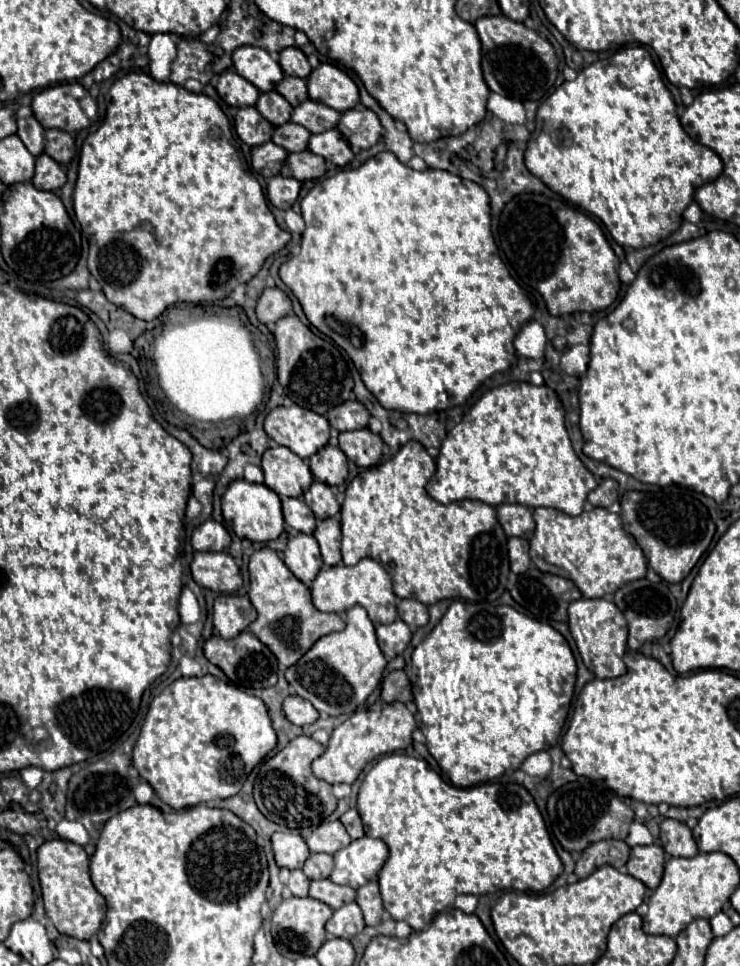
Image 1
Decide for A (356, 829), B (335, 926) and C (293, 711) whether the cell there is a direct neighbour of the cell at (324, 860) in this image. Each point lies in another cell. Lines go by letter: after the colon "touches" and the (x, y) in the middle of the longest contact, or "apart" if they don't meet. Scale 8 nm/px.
A: apart
B: apart
C: apart

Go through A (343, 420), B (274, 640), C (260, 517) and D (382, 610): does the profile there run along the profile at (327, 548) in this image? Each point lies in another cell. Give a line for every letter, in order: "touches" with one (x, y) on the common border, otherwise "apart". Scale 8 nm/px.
A: apart
B: apart
C: apart
D: touches (333, 564)

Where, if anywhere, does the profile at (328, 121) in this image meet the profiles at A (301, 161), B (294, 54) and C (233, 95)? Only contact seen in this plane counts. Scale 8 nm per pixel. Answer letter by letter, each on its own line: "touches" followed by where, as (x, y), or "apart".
A: apart
B: apart
C: apart

